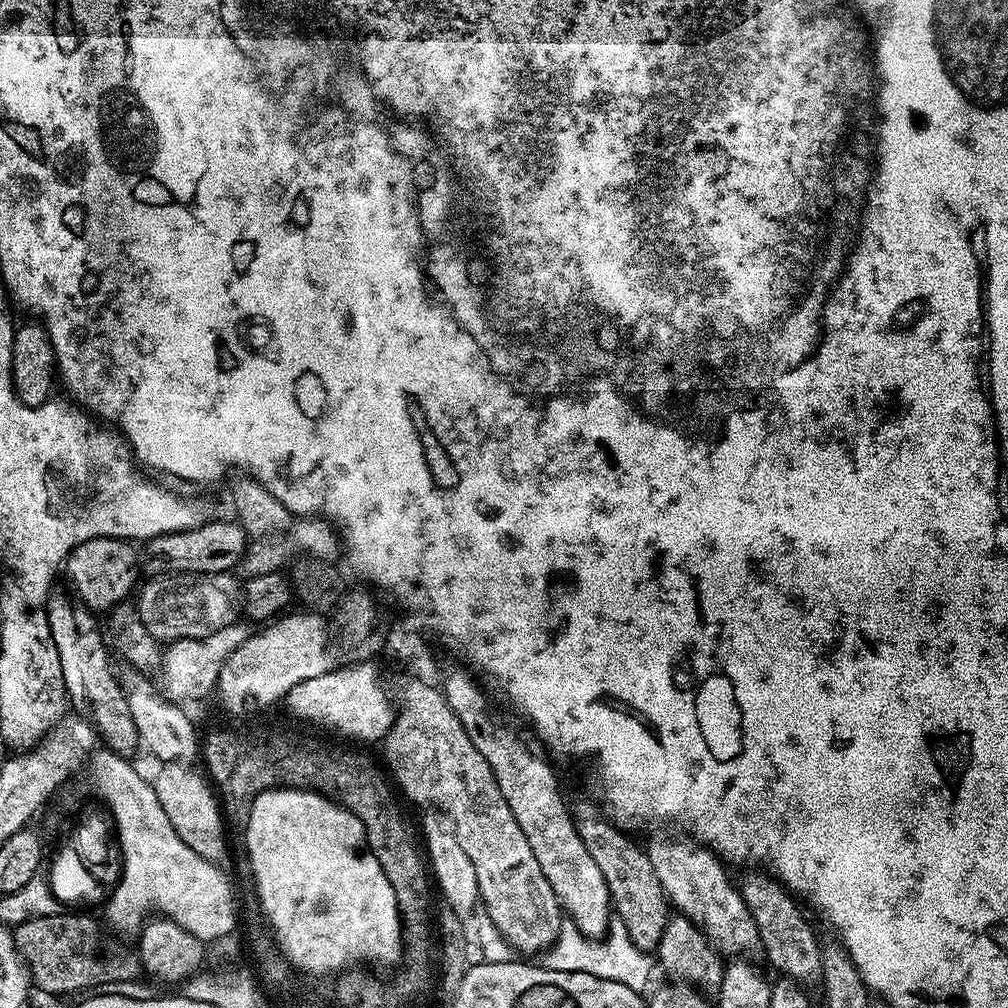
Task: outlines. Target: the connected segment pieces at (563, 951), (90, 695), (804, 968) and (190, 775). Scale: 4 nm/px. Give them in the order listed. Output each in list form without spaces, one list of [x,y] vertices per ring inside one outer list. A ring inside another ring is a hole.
[[[570,922],[561,923],[560,933],[546,955],[546,967],[550,970],[594,974],[603,980],[622,982],[622,986],[630,986],[630,990],[638,993],[645,991],[644,987],[652,976],[652,966],[654,970],[653,957],[630,940],[625,926],[619,922],[613,923],[603,938],[584,936]]]
[[[57,594],[49,595],[48,603],[46,605],[48,610],[48,625],[50,626],[50,634],[54,638],[54,646],[58,650],[58,662],[62,662],[62,678],[64,679],[64,691],[66,693],[67,699],[70,701],[70,708],[72,708],[77,717],[83,718],[92,725],[97,737],[102,741],[104,740],[103,747],[109,752],[115,752],[117,756],[123,756],[125,758],[131,757],[133,753],[137,751],[138,743],[140,742],[140,736],[138,730],[135,728],[133,715],[130,714],[130,707],[127,701],[127,694],[124,689],[121,687],[121,681],[118,679],[117,673],[112,673],[112,664],[108,661],[108,648],[104,645],[104,640],[106,642],[105,633],[102,631],[101,625],[100,628],[96,625],[97,617],[93,615],[89,609],[85,608],[83,604],[77,602],[71,595],[68,596],[56,596]]]
[[[760,870],[755,871],[750,873],[744,881],[739,881],[738,887],[756,923],[756,929],[760,935],[760,948],[762,949],[762,953],[764,952],[765,958],[781,972],[779,973],[781,977],[799,982],[804,986],[808,986],[811,980],[812,983],[819,981],[820,971],[822,970],[822,958],[820,956],[822,944],[821,941],[816,941],[816,936],[812,933],[812,928],[808,925],[808,920],[804,917],[803,910],[799,908],[801,905],[798,903],[797,897],[771,875],[765,874]]]
[[[163,763],[161,774],[154,783],[158,802],[162,802],[162,810],[166,810],[170,826],[178,830],[178,838],[182,838],[182,842],[186,842],[186,846],[190,846],[194,854],[220,862],[228,848],[228,840],[224,837],[226,821],[222,815],[222,805],[213,785],[192,768],[194,767],[191,763]]]

